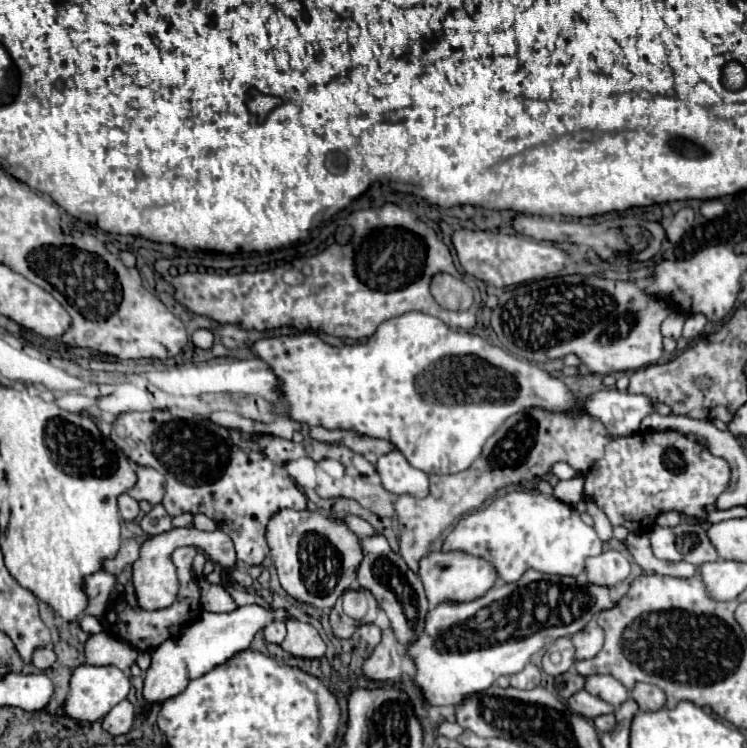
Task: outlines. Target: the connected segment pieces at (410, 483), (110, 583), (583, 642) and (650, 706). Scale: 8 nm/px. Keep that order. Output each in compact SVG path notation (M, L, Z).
M391 450L377 460L377 472L383 486L393 494L409 494L415 498L425 498L429 494L429 476L413 468L399 450Z
M99 570L85 578L85 590L89 594L87 614L93 614L93 616L103 614L105 604L109 602L111 592L115 590L115 584L117 584L117 578L105 570Z
M589 624L585 630L581 630L581 634L573 634L571 636L575 650L577 650L577 658L595 658L605 642L605 632L601 626L597 624Z
M635 684L631 690L631 698L637 702L639 710L659 710L665 706L665 694L657 686Z

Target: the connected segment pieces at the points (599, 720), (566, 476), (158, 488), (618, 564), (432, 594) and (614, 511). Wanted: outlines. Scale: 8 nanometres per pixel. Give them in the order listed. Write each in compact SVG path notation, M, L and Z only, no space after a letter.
M613 714L597 716L597 718L593 720L593 724L595 724L595 728L597 728L599 732L609 732L609 730L615 726L615 716L613 716Z
M557 462L553 465L551 472L559 478L559 480L571 480L571 478L577 478L577 476L583 476L583 472L575 470L567 463Z
M137 466L137 486L129 490L129 496L135 498L137 502L145 500L151 506L155 506L163 500L163 494L165 494L165 478L153 468Z
M607 550L599 556L587 558L585 572L589 582L597 582L601 586L615 586L629 576L629 560L623 552Z
M431 552L429 556L425 556L419 562L419 578L423 582L431 608L435 608L443 602L451 602L451 604L471 602L471 600L479 598L481 594L485 594L497 582L497 574L495 574L493 566L489 566L489 562L485 562L481 558L473 558L471 554L463 554L463 552L461 554Z
M641 430L633 436L613 438L609 442L605 456L585 474L583 494L593 496L613 526L621 524L629 532L641 534L655 524L657 514L667 510L705 518L705 508L727 490L729 480L729 464L723 458L713 456L699 442L693 442L675 430Z

